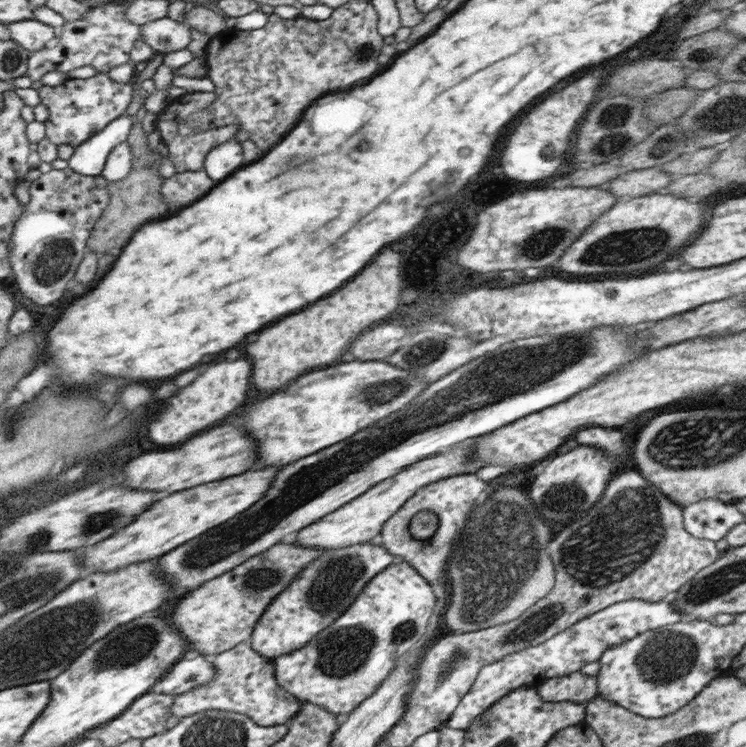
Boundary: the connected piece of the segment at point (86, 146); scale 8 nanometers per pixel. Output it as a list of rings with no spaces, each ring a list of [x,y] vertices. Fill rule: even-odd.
[[[119,116],[105,130],[74,148],[73,155],[68,160],[70,167],[85,176],[99,176],[113,148],[126,140],[134,118],[134,116]]]

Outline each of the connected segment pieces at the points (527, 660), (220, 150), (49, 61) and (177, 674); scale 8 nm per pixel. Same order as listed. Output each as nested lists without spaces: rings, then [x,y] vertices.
[[[625,600],[612,606],[603,608],[592,615],[572,624],[565,631],[559,631],[551,639],[545,640],[537,646],[529,646],[523,650],[502,656],[493,664],[480,668],[471,690],[461,698],[455,713],[449,715],[443,725],[447,728],[464,730],[488,710],[492,704],[499,702],[502,696],[519,687],[536,687],[547,679],[571,675],[579,671],[589,662],[597,661],[608,648],[616,647],[625,640],[643,632],[655,631],[660,626],[668,626],[684,620],[681,612],[673,609],[669,601]]]
[[[233,139],[219,144],[208,152],[203,170],[211,180],[223,180],[236,172],[243,162],[240,143]]]
[[[112,2],[97,5],[83,20],[66,21],[57,31],[57,38],[50,46],[33,51],[29,57],[28,76],[31,80],[40,80],[51,71],[71,72],[75,68],[91,66],[99,73],[108,73],[113,67],[129,62],[129,52],[139,36],[140,26],[126,19],[128,5],[124,2]]]
[[[197,655],[194,658],[180,658],[167,674],[153,684],[153,694],[177,695],[209,684],[215,678],[215,667],[211,663],[211,656]]]

